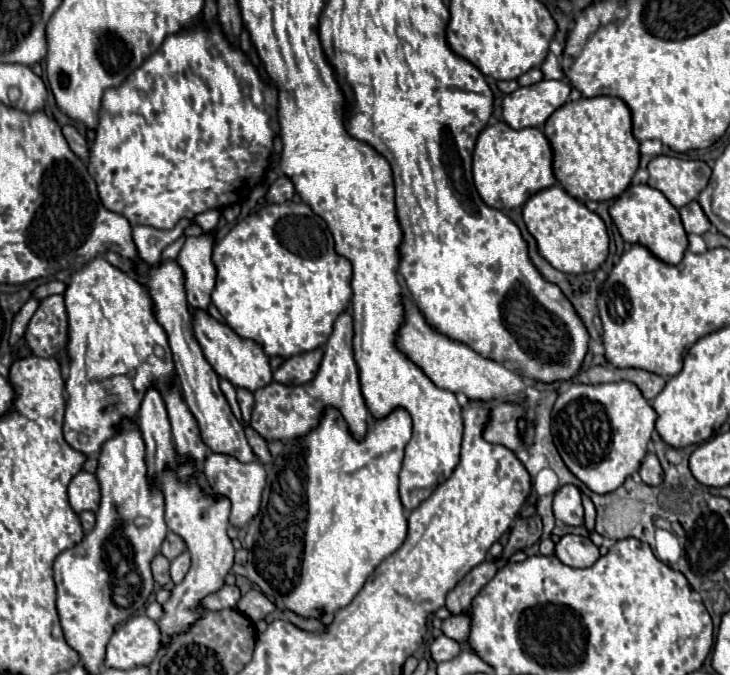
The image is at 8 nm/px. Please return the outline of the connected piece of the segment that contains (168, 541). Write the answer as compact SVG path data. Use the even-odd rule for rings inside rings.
M168 532L166 538L164 538L164 542L162 542L160 552L162 552L168 560L174 560L174 558L180 556L180 552L184 552L184 550L186 550L184 540L182 540L180 536L176 536L174 532Z

